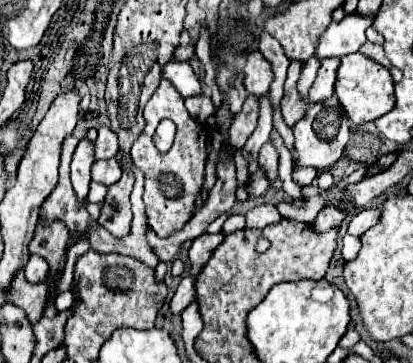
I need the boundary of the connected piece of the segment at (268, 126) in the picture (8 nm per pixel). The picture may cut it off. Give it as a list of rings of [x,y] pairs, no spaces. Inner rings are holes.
[[[261,96],[259,98],[259,118],[257,118],[255,132],[251,134],[251,138],[247,140],[243,150],[249,150],[253,156],[257,156],[259,148],[269,140],[271,130],[273,130],[273,106],[271,106],[269,96]]]

